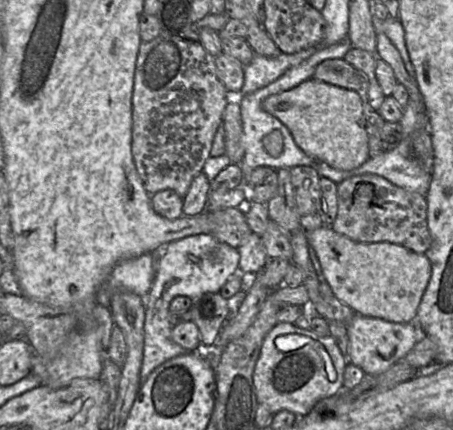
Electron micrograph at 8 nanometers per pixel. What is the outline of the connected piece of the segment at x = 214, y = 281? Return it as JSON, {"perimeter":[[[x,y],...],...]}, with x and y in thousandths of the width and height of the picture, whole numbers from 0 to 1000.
{"perimeter":[[[464,544],[422,547],[371,565],[366,588],[347,612],[336,667],[320,691],[318,807],[309,860],[313,888],[353,849],[408,821],[377,781],[373,709],[389,688],[435,693],[453,681],[479,681],[503,649],[528,637],[530,593],[521,577],[488,565]]]}

